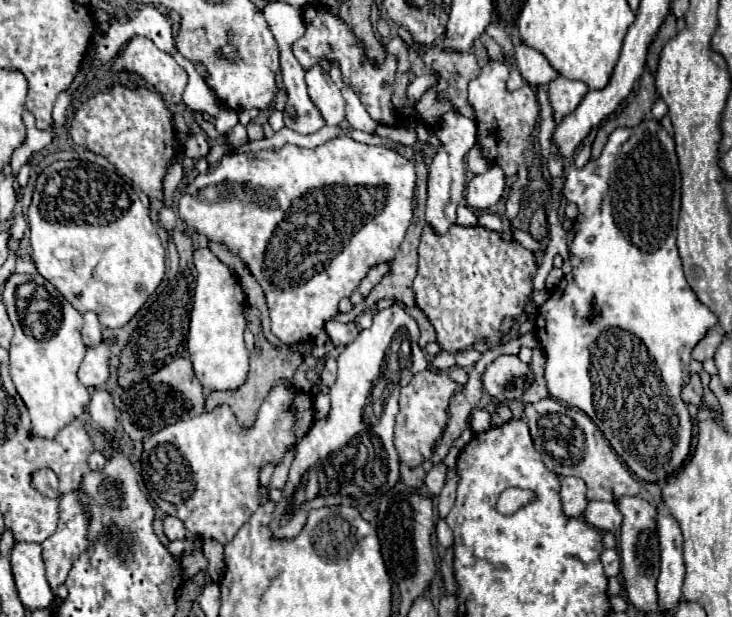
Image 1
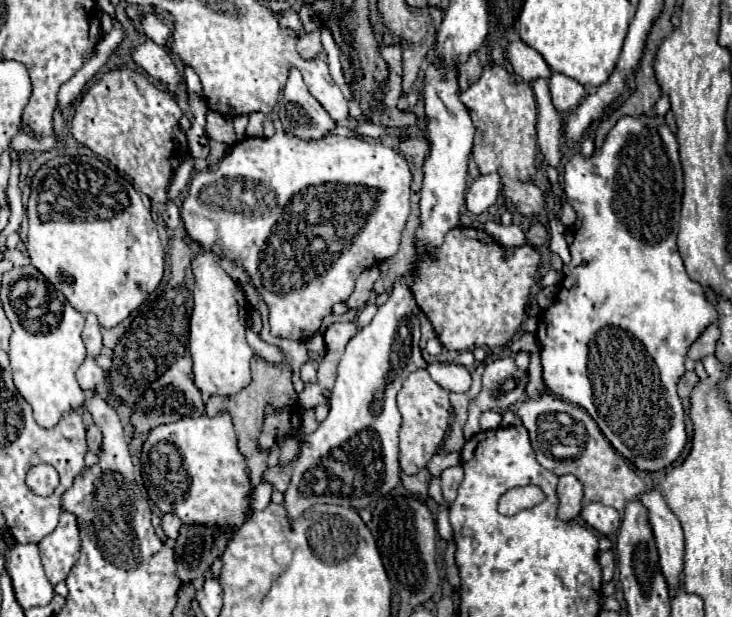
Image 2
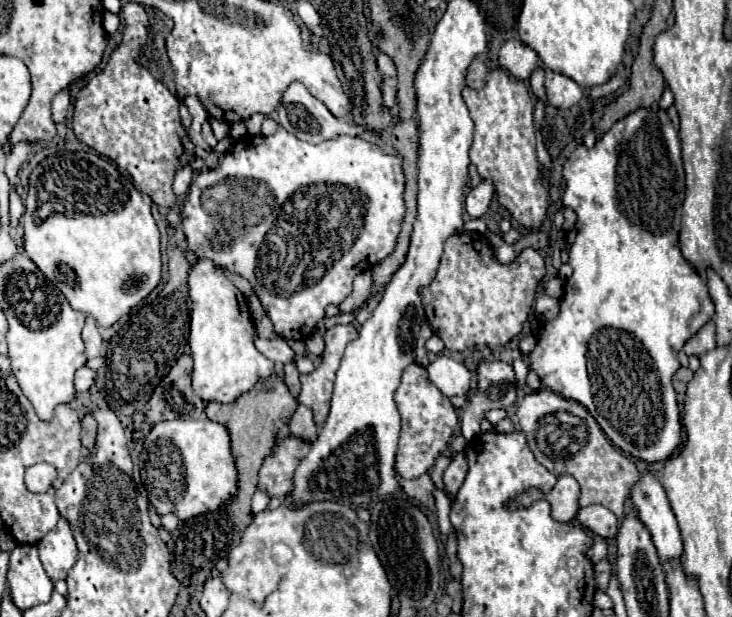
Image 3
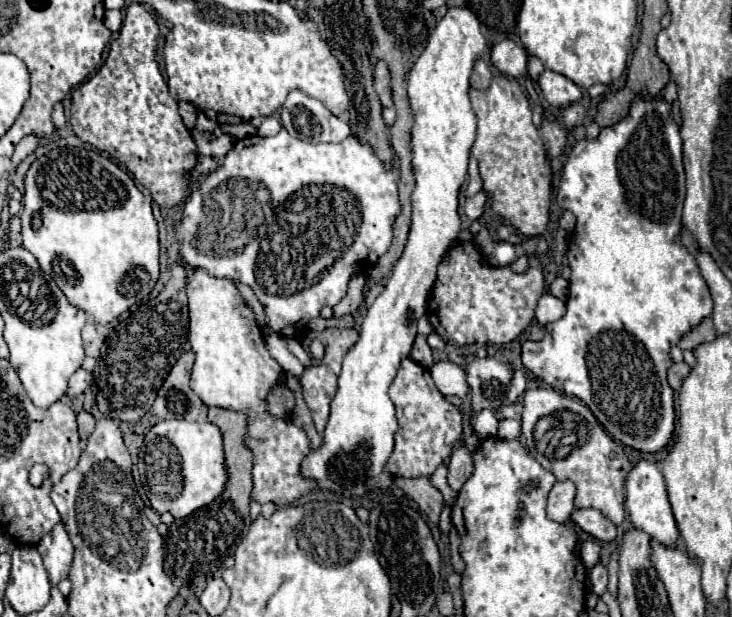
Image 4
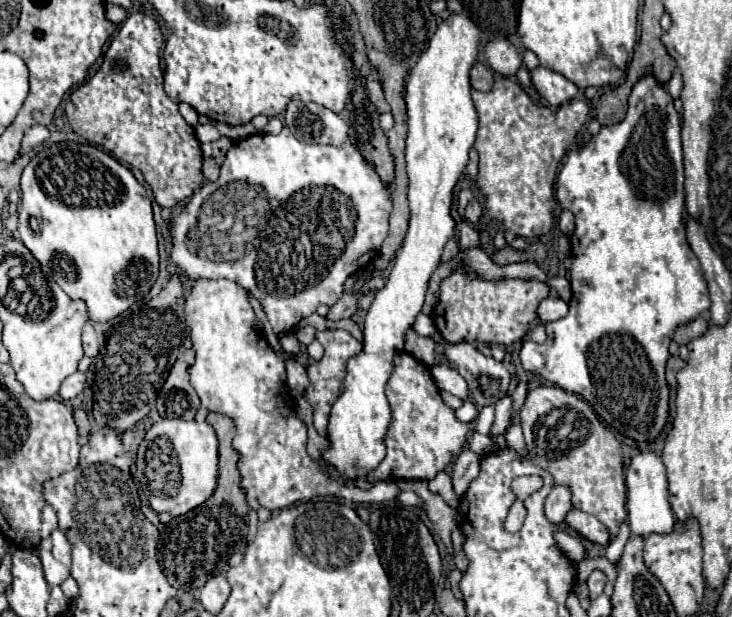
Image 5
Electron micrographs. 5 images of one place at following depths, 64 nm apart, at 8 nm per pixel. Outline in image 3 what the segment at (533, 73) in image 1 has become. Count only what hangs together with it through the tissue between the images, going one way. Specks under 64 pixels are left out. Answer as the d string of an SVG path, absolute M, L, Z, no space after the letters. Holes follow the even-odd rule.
M508 40L500 48L500 66L506 68L518 80L528 80L534 70L544 68L538 54L520 40Z

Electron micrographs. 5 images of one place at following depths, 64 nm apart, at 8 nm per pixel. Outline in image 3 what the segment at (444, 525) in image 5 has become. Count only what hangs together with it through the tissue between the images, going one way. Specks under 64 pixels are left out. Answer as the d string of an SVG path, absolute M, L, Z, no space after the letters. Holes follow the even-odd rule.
M422 474L420 478L414 478L414 480L404 480L404 478L400 478L400 486L404 488L404 492L406 492L410 498L416 498L420 504L424 504L424 506L428 506L430 510L434 510L434 496L432 496L434 482L430 480L428 474Z

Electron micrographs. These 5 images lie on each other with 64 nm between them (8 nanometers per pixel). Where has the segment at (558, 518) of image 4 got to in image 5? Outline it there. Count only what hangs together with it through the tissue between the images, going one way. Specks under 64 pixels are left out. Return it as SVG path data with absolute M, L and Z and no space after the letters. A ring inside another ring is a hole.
M554 486L546 498L544 512L546 518L554 524L562 524L566 514L572 510L572 492L568 486Z

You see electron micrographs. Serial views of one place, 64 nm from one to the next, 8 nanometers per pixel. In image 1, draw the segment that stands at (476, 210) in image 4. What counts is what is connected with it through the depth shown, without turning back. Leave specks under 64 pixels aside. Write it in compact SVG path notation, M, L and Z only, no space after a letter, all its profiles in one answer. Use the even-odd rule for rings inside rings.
M498 164L490 166L488 172L474 176L466 188L466 202L476 210L486 210L494 206L506 186L506 174Z

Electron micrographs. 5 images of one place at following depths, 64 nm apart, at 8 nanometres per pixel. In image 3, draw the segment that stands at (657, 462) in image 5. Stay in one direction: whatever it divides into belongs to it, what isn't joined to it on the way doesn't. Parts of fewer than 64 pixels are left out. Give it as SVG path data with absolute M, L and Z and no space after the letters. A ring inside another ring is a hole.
M642 474L640 484L632 488L630 496L642 524L650 530L662 562L680 560L682 556L682 534L676 516L668 504L666 492L654 474Z

